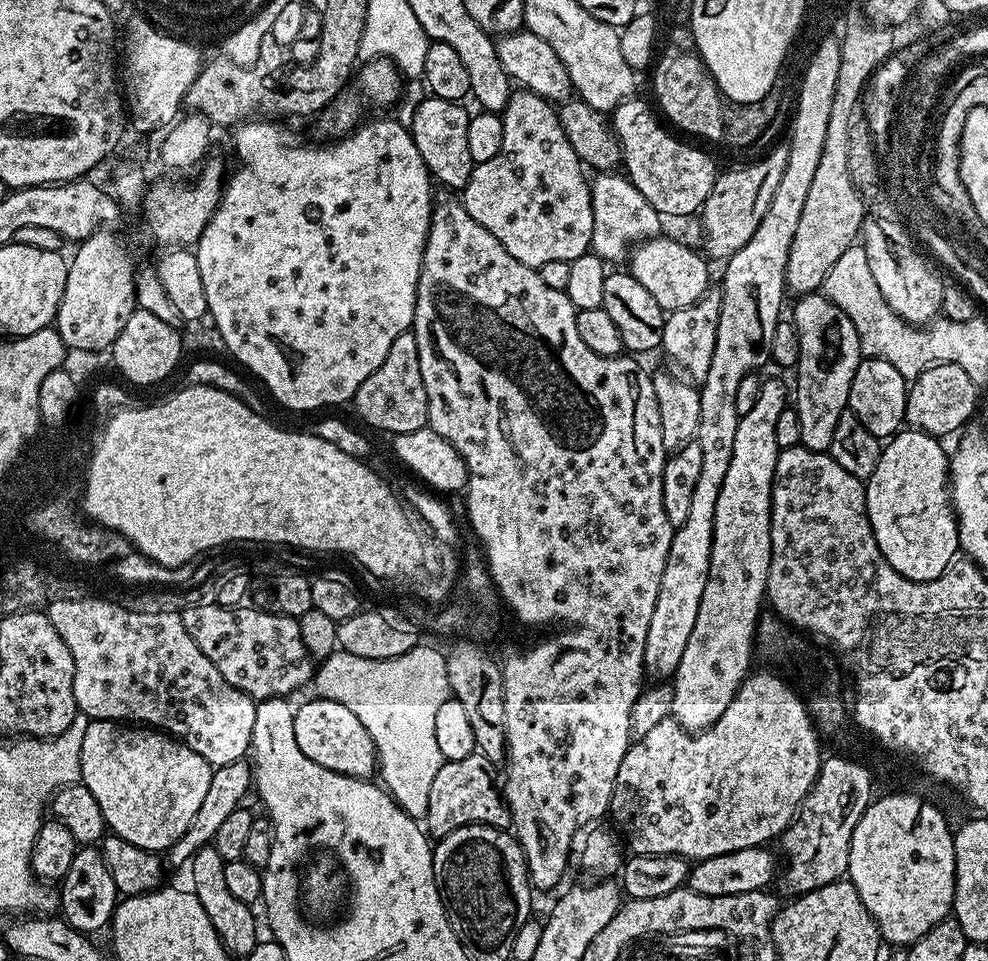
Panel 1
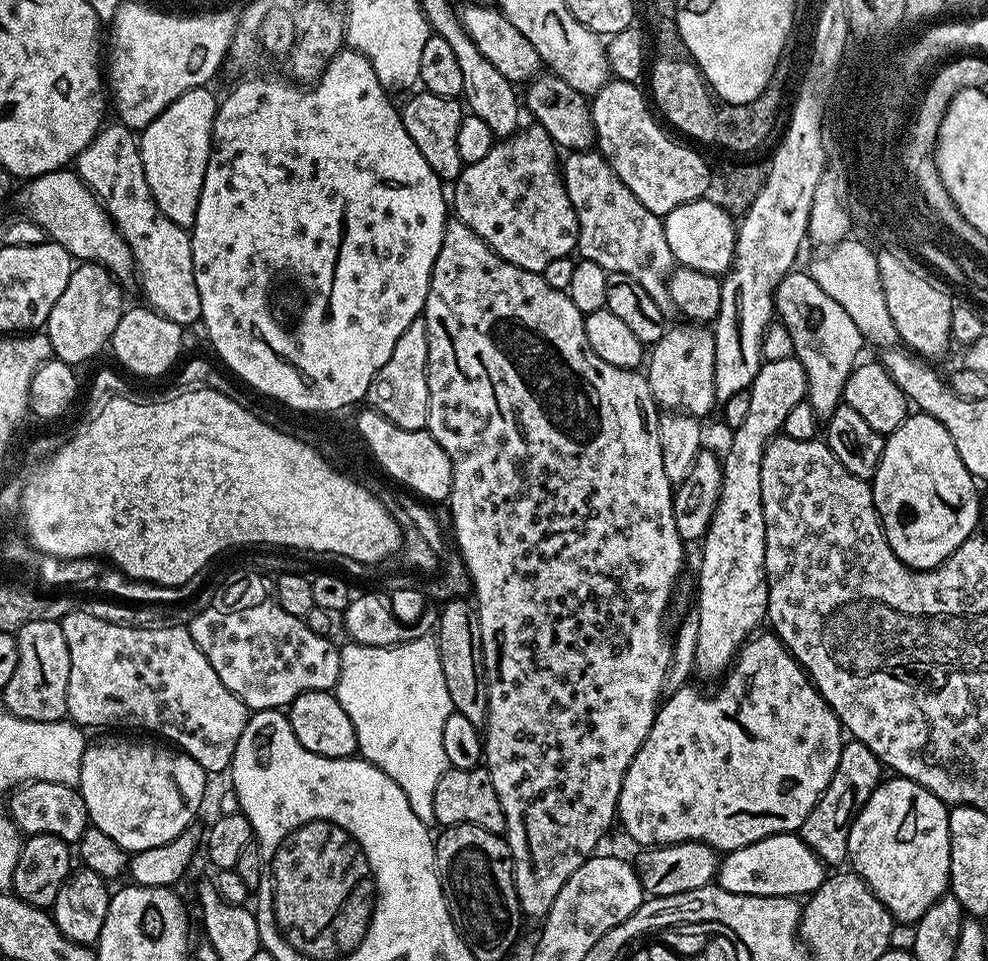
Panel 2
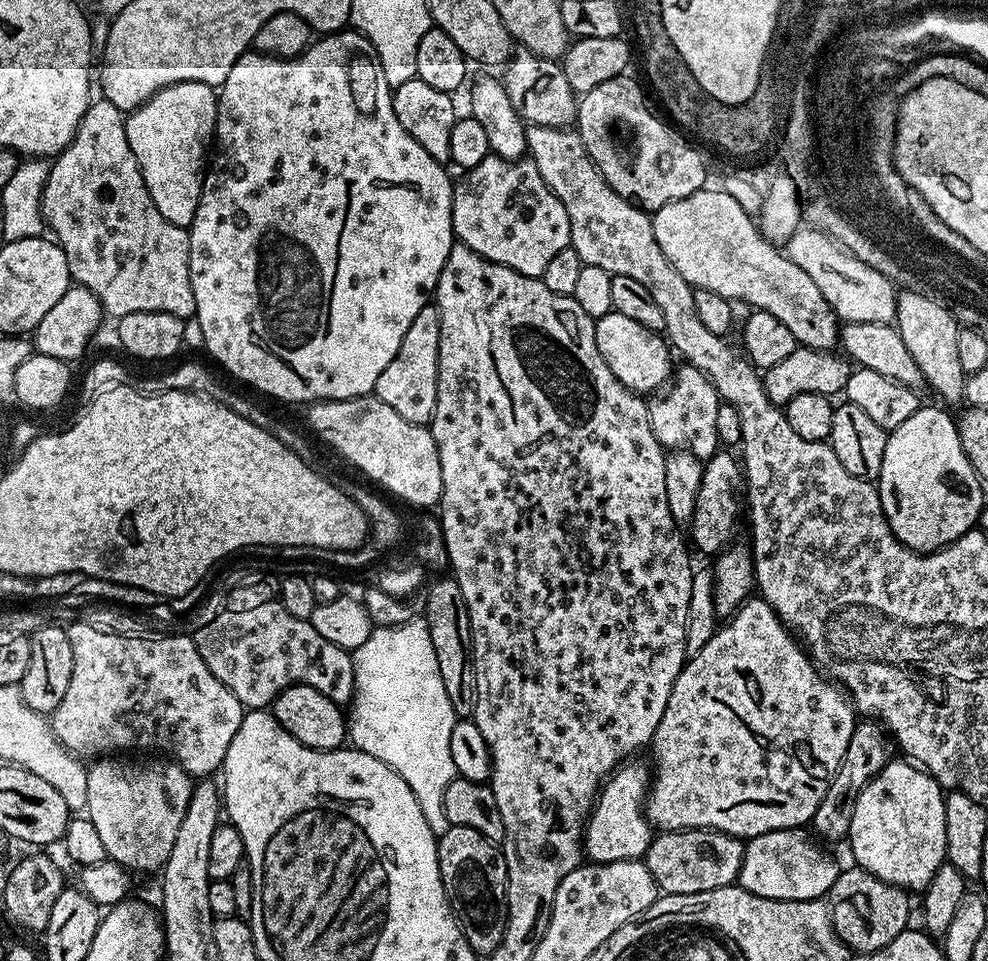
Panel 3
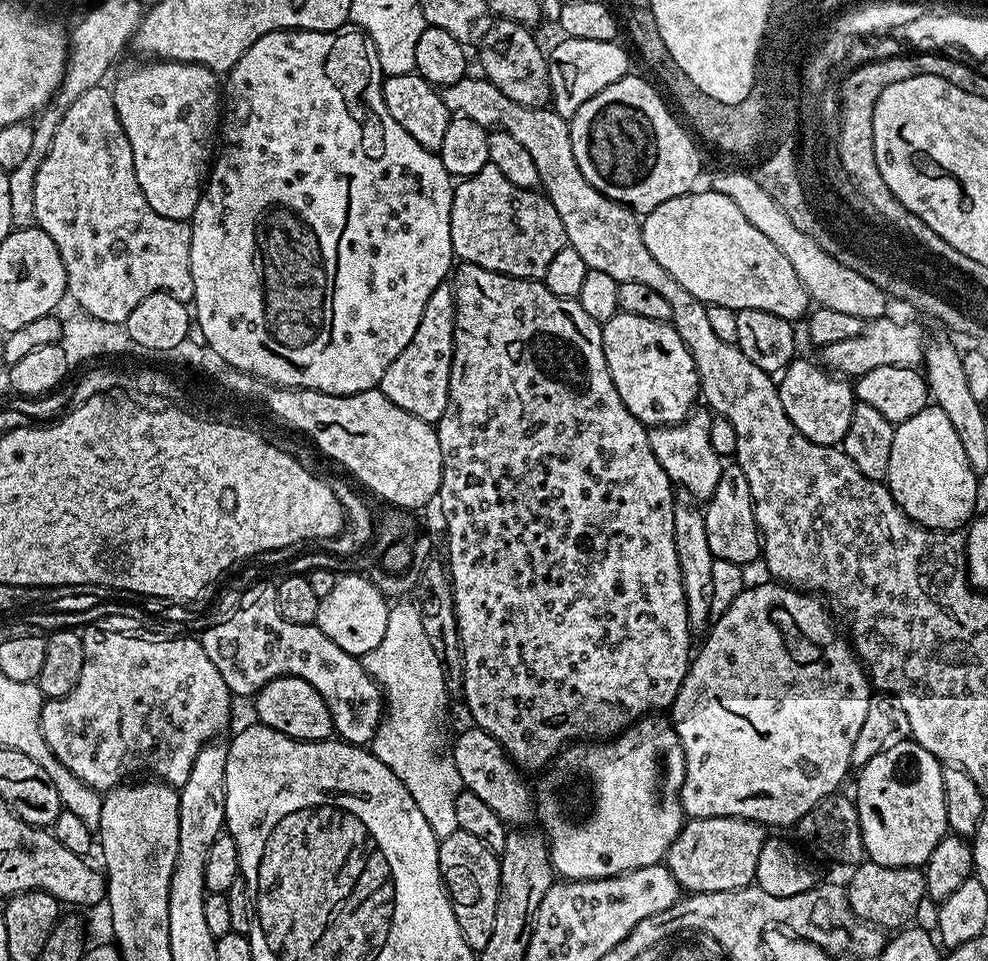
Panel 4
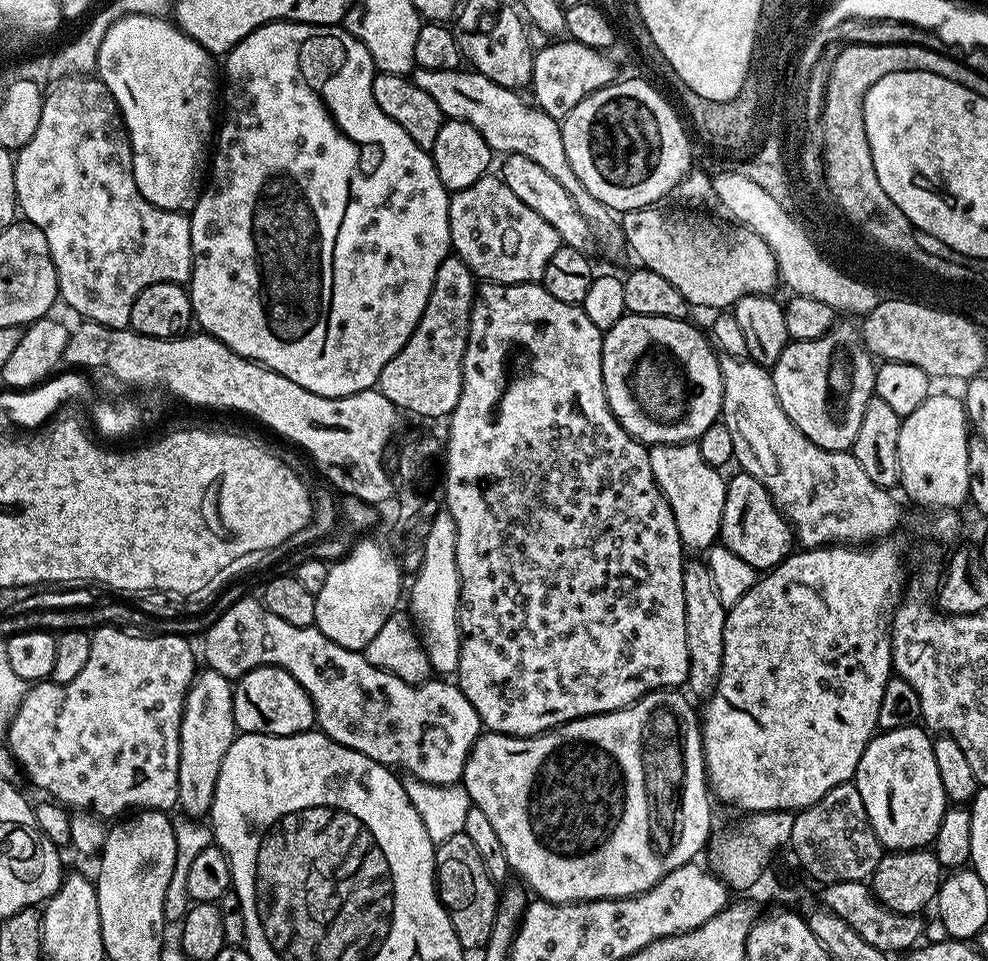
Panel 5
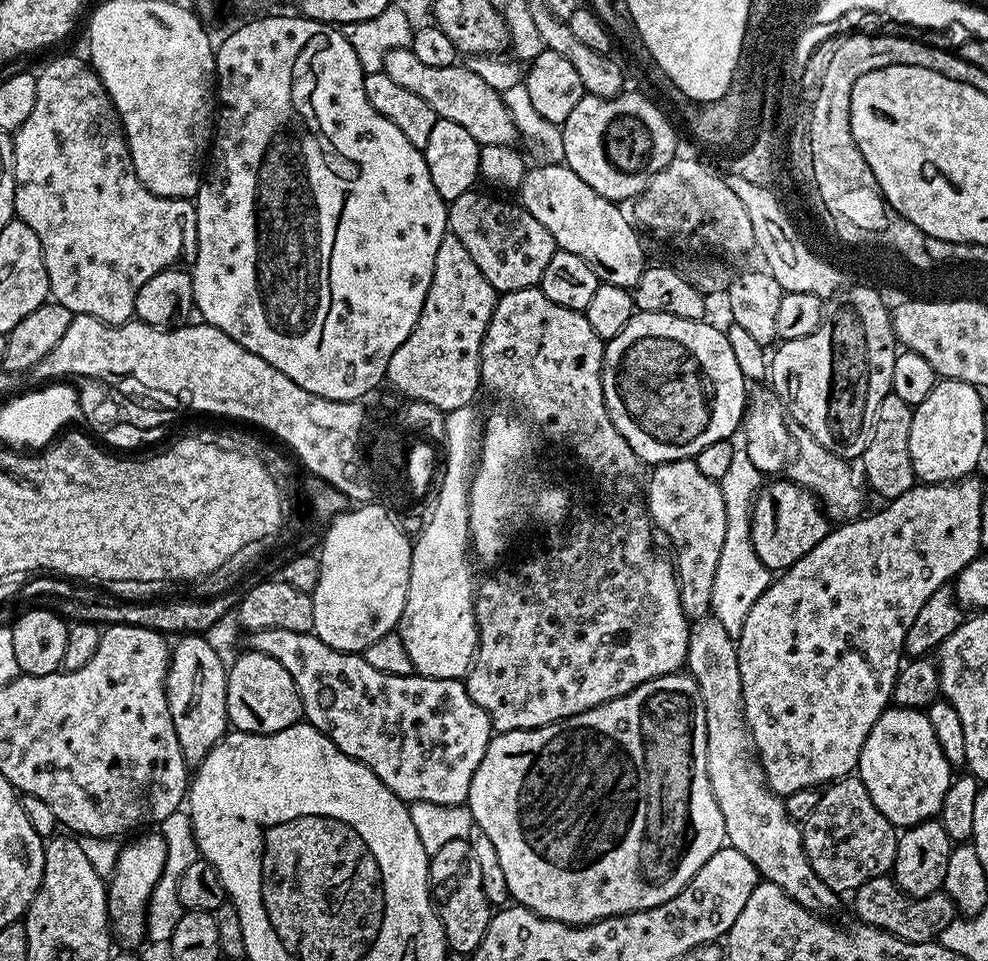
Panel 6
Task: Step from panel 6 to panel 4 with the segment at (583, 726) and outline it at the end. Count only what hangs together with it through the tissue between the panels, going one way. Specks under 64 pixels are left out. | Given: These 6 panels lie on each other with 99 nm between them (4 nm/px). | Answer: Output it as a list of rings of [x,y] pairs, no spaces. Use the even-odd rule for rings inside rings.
[[[649,714],[642,717],[630,727],[624,729],[618,736],[611,737],[599,742],[573,742],[561,751],[554,763],[547,769],[544,784],[544,796],[552,800],[556,796],[556,791],[560,788],[560,812],[548,812],[544,816],[543,835],[547,837],[548,855],[552,857],[552,867],[557,877],[565,880],[601,880],[607,876],[618,876],[623,872],[630,872],[654,866],[665,859],[671,844],[679,836],[679,832],[684,828],[686,817],[684,807],[680,804],[680,791],[684,785],[684,751],[682,742],[678,738],[676,731],[672,729],[671,719],[660,714]],[[468,726],[468,729],[450,748],[450,755],[458,774],[462,778],[467,791],[478,794],[494,814],[508,826],[524,826],[532,816],[532,792],[523,780],[521,769],[512,763],[512,759],[504,752],[504,748],[490,734],[480,728]]]

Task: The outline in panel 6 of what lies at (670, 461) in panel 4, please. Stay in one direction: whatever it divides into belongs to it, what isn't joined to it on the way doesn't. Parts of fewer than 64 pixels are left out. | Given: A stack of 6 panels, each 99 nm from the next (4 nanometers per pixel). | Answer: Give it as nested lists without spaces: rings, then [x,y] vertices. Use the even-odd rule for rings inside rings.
[[[695,459],[657,464],[651,472],[648,488],[646,484],[648,514],[676,551],[674,567],[680,581],[682,610],[689,618],[707,616],[718,558],[722,558],[722,542],[726,542],[726,502],[722,490],[717,481],[706,478],[702,470],[698,470]]]

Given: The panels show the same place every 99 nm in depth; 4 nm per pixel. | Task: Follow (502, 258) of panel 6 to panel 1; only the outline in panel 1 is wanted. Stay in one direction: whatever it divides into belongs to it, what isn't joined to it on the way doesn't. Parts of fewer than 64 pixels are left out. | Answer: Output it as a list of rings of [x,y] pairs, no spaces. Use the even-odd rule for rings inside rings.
[[[527,90],[513,91],[502,115],[502,150],[498,150],[490,162],[473,167],[470,182],[466,182],[462,190],[464,208],[470,218],[474,218],[478,226],[490,230],[490,234],[494,234],[518,262],[537,270],[546,262],[571,262],[591,249],[594,234],[592,190],[589,177],[584,177],[585,165],[578,154],[574,154],[574,146],[570,146],[560,125],[557,109],[538,94]]]

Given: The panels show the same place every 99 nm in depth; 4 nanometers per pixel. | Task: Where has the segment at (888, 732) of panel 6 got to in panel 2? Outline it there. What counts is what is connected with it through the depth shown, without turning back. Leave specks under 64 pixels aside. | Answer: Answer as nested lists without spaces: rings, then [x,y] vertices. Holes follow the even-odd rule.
[[[903,778],[891,779],[885,779],[877,786],[874,794],[870,794],[866,806],[862,806],[862,810],[856,815],[848,839],[848,860],[856,875],[861,876],[872,893],[884,903],[893,921],[900,923],[901,920],[912,926],[922,918],[922,914],[926,914],[926,910],[930,910],[930,906],[934,906],[934,902],[938,902],[940,896],[949,891],[950,808],[921,784]]]

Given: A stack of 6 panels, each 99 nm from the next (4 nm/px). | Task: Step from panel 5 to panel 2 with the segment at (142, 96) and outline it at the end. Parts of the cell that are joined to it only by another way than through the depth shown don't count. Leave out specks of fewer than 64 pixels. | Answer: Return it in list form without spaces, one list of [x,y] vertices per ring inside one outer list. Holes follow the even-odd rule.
[[[203,87],[182,94],[138,136],[142,170],[158,210],[162,210],[170,222],[186,229],[191,229],[198,214],[198,198],[212,153],[212,124],[216,120],[218,96],[208,91]]]

